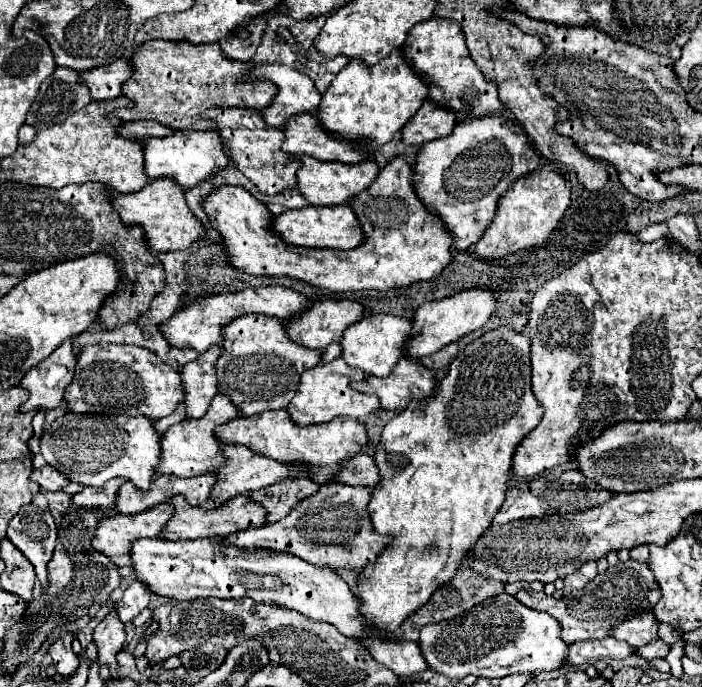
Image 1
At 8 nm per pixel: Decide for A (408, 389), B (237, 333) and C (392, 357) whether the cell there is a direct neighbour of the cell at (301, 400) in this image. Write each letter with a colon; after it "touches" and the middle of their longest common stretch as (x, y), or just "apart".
A: touches (365, 392)
B: touches (299, 382)
C: touches (353, 366)

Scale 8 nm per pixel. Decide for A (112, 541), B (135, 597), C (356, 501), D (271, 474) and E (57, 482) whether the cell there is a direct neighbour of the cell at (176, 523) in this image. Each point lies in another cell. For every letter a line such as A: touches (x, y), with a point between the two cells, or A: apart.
A: touches (170, 517)
B: apart
C: touches (245, 528)
D: touches (224, 503)
E: apart

